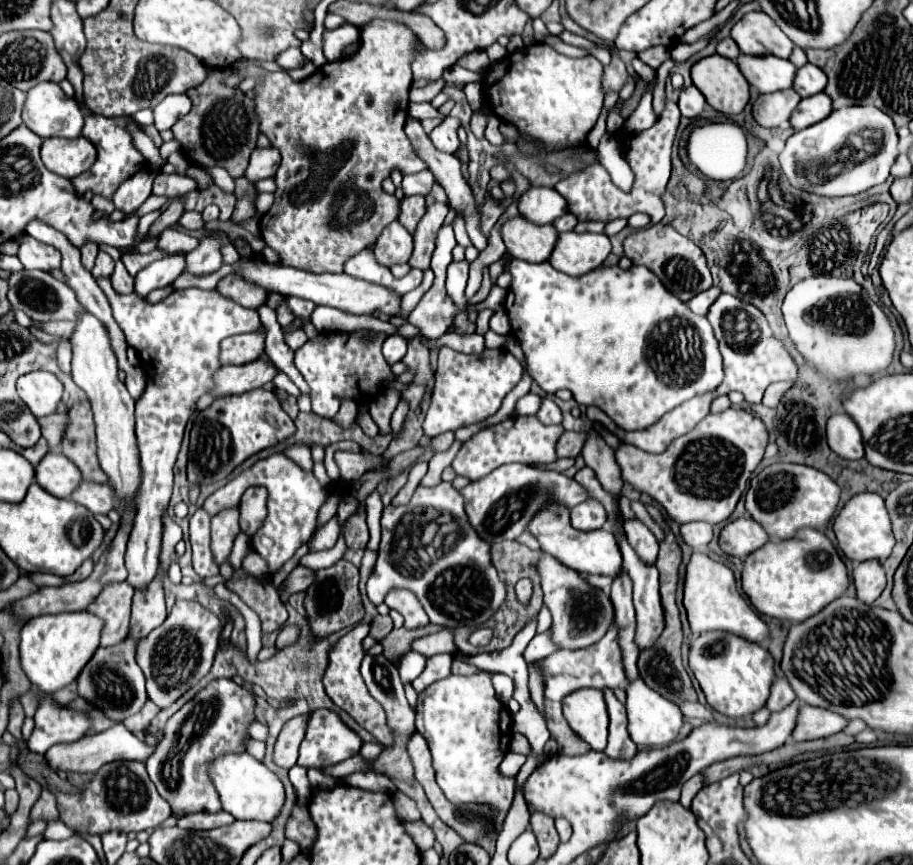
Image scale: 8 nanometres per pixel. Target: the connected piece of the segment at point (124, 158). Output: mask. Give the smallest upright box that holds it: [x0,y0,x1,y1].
[72,115,146,199]

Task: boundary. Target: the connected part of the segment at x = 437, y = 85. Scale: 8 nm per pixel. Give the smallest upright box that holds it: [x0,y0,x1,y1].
[409,79,444,103]

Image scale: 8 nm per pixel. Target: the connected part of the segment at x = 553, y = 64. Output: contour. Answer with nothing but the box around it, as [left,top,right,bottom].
[484,43,602,151]

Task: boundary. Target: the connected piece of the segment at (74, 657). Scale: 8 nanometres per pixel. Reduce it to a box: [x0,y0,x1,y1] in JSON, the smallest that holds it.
[20,613,102,695]

